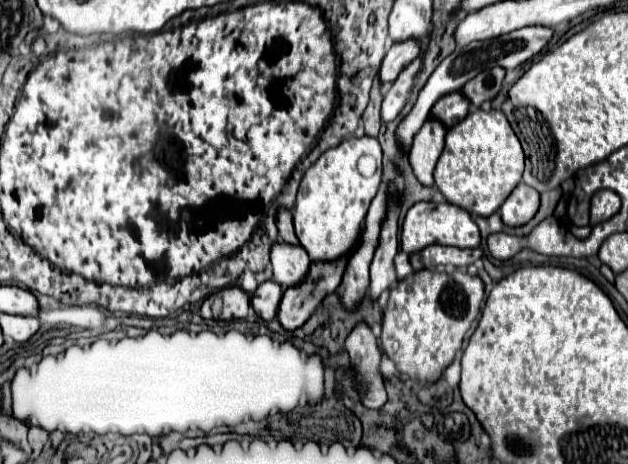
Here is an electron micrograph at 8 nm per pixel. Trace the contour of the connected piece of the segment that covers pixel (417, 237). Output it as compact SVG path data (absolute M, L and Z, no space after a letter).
M417 202L409 208L405 222L403 222L403 230L401 230L401 248L407 254L415 254L419 250L423 250L425 246L431 244L443 244L443 246L457 246L457 248L477 248L481 244L481 234L479 228L473 220L473 216L449 202Z

